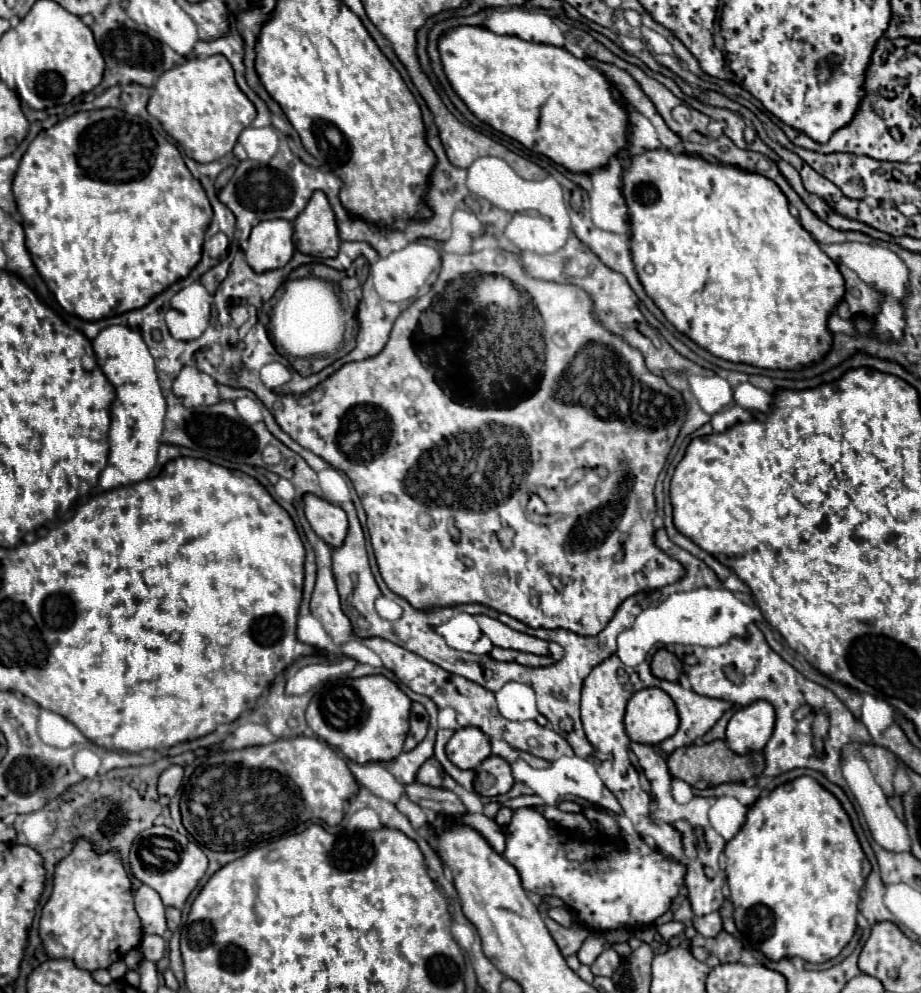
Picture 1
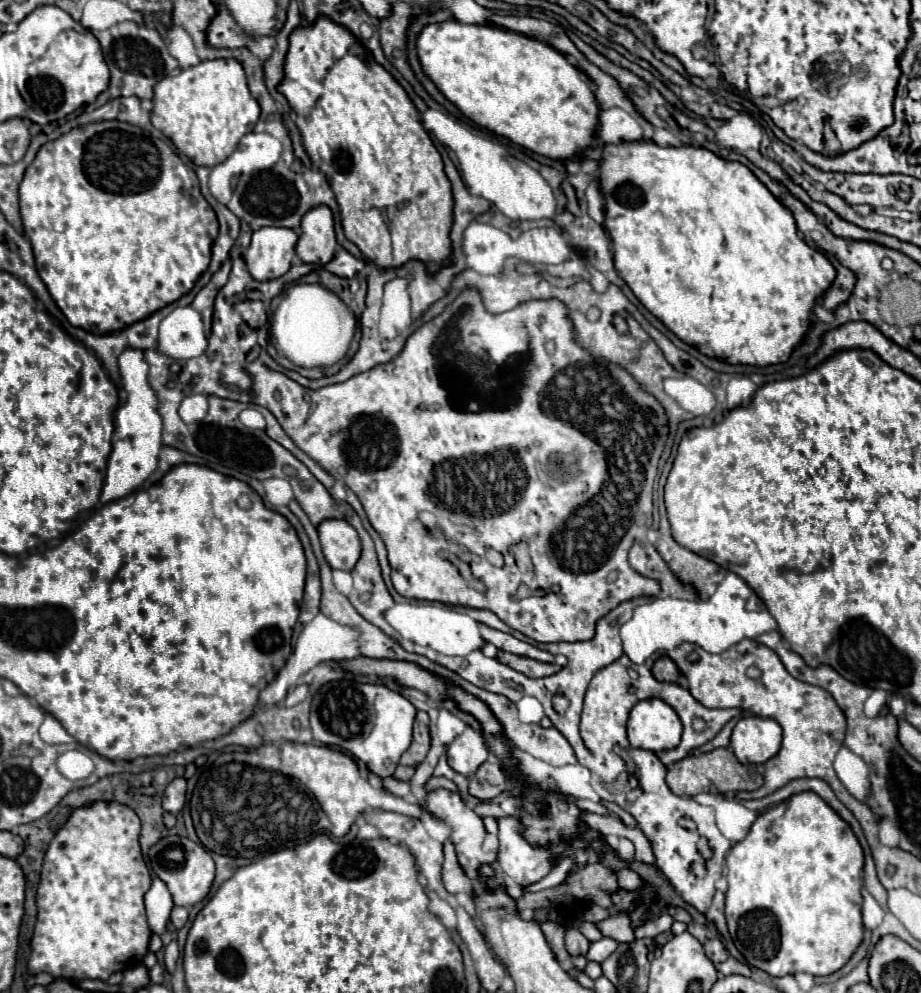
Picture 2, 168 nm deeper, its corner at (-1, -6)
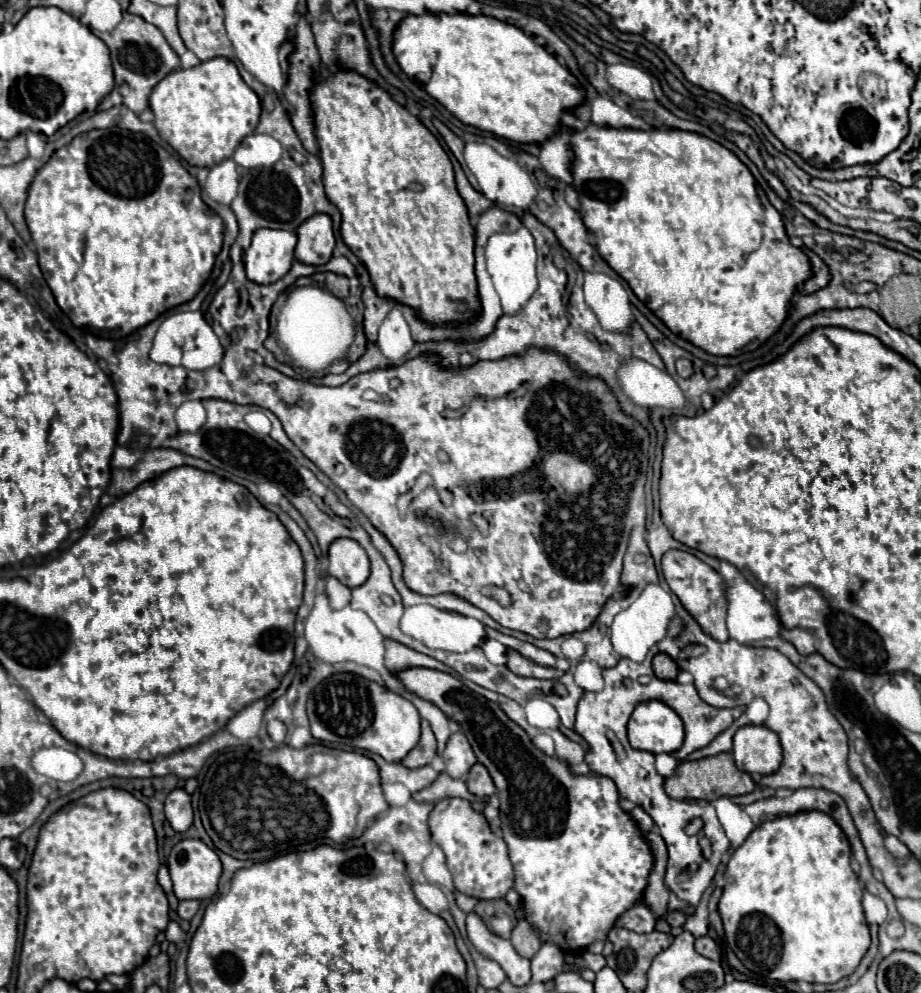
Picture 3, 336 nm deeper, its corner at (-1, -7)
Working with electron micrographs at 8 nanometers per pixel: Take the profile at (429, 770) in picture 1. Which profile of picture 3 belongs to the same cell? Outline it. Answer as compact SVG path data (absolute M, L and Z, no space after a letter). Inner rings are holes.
M442 799L434 805L428 817L428 827L434 843L438 843L446 855L454 887L460 893L476 899L504 899L514 883L512 863L504 839L492 833L482 813L476 813L464 799Z

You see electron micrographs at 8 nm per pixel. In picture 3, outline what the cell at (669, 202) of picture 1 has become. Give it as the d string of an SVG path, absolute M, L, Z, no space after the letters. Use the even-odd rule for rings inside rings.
M590 123L586 129L578 131L574 129L570 135L572 141L572 187L578 193L580 201L580 215L588 231L594 235L596 251L600 257L630 285L630 289L636 293L636 297L646 303L648 309L654 311L658 319L664 321L664 325L680 335L682 339L694 343L696 347L704 349L706 353L712 355L722 355L722 357L734 357L744 351L754 351L758 349L770 335L774 335L780 325L784 323L788 315L788 303L792 295L798 291L798 287L812 275L810 261L808 257L798 249L788 243L784 223L780 213L768 203L768 197L762 195L758 183L754 181L752 173L748 167L726 147L720 143L700 135L700 133L690 133L682 129L614 129L614 127L598 127Z

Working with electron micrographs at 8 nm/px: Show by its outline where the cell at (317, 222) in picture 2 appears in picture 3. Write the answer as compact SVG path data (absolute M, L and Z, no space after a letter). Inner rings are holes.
M314 215L308 223L302 223L296 233L296 259L308 265L326 265L334 251L332 219L328 219L328 215Z

